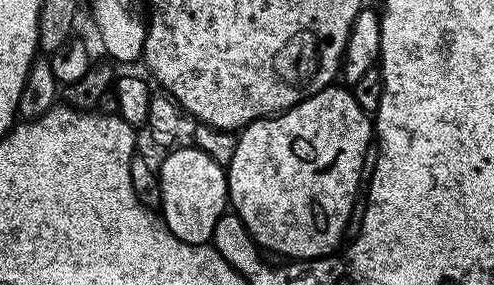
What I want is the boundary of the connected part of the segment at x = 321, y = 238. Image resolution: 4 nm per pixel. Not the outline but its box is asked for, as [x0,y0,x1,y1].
[226,86,374,261]

